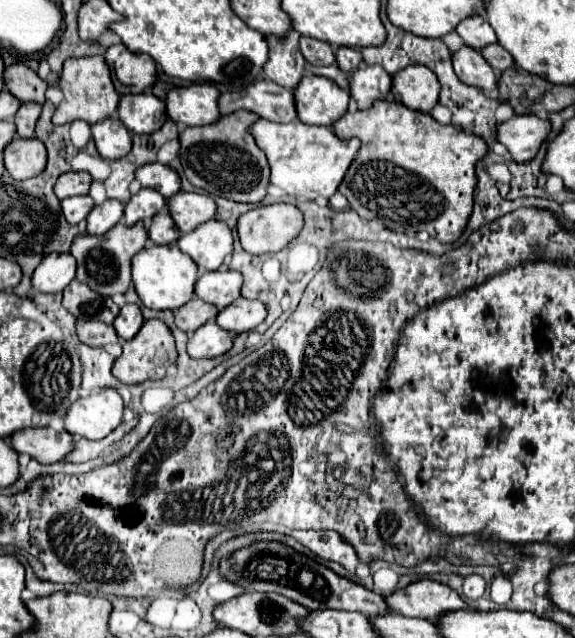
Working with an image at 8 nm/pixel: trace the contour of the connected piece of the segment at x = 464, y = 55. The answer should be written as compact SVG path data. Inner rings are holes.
M463 47L457 53L453 53L453 69L463 83L495 91L497 75L479 51L471 47Z

